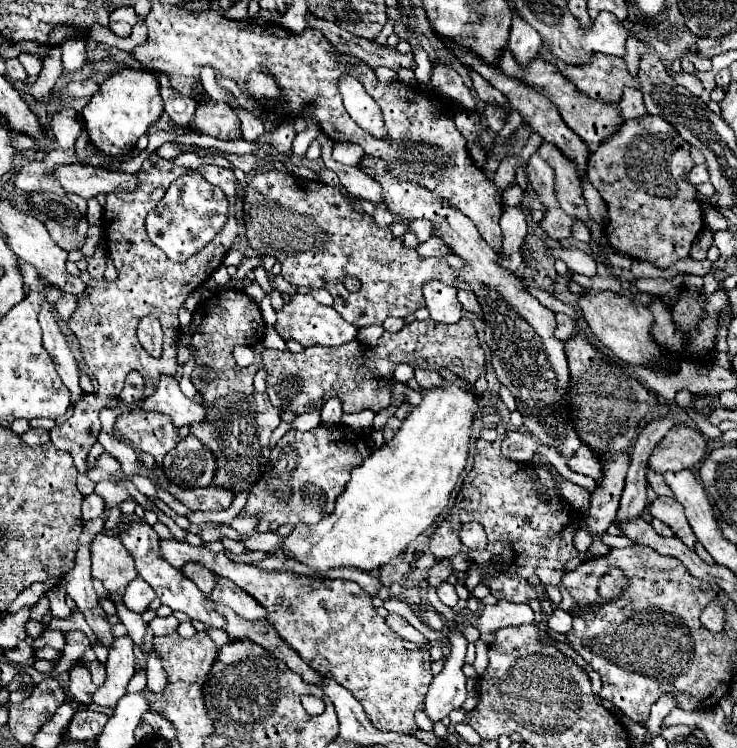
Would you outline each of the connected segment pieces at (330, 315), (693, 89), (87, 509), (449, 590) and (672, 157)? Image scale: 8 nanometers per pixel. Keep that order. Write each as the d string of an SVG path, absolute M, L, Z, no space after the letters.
M299 293L293 295L291 301L285 303L277 311L275 331L283 339L295 339L295 341L299 341L303 347L311 347L311 345L337 347L337 345L341 345L345 341L351 341L357 335L357 329L351 323L347 323L333 307L321 305L311 295L299 295Z
M667 67L667 71L669 71L669 75L675 79L675 83L677 83L677 85L681 83L689 93L693 93L693 95L701 95L701 93L703 93L703 85L701 85L701 81L699 81L695 75L689 75L689 73L685 73L685 71L675 73L675 71L669 69L669 67Z
M87 495L83 499L83 521L91 521L103 513L103 499L99 495Z
M441 585L441 587L437 587L437 595L439 595L439 599L441 599L445 605L449 605L449 607L455 607L457 601L459 601L453 585Z
M645 115L641 119L635 119L635 121L625 121L623 127L619 129L619 133L615 133L611 139L603 141L595 153L591 153L589 157L589 165L587 165L587 179L589 183L601 193L607 209L609 209L609 231L605 229L605 233L609 235L609 245L619 251L619 253L625 253L629 257L635 257L635 259L643 259L643 261L649 261L653 265L673 265L679 259L689 256L689 252L692 247L697 233L703 229L703 211L701 211L701 205L699 205L699 199L697 199L697 189L695 185L691 185L685 175L693 169L693 159L691 159L691 153L689 153L691 145L687 141L683 141L679 137L679 133L675 133L675 127L669 125L667 121L663 121L661 117L655 117L655 115Z

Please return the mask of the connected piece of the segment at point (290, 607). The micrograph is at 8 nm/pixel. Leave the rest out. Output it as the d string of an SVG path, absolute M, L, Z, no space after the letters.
M161 539L159 555L175 569L181 569L189 561L199 561L245 589L267 609L267 621L299 653L299 657L317 673L321 671L325 677L331 677L349 689L379 731L417 731L413 715L423 709L423 699L433 679L429 651L407 651L403 639L375 613L371 595L357 583L343 579L315 581L291 571L267 571L257 565L241 565L231 561L225 553L193 547L175 539Z

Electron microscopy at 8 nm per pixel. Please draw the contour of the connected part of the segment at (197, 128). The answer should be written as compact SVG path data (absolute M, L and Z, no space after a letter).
M205 99L203 103L197 103L191 127L195 133L211 135L217 139L241 139L241 121L235 115L235 111L221 101Z

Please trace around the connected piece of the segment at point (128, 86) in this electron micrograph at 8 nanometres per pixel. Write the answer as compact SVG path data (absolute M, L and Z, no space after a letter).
M121 69L119 73L105 79L99 93L83 107L81 115L85 121L85 131L95 147L95 153L107 159L117 159L135 149L135 143L147 129L161 117L163 101L159 97L159 81L149 71Z

